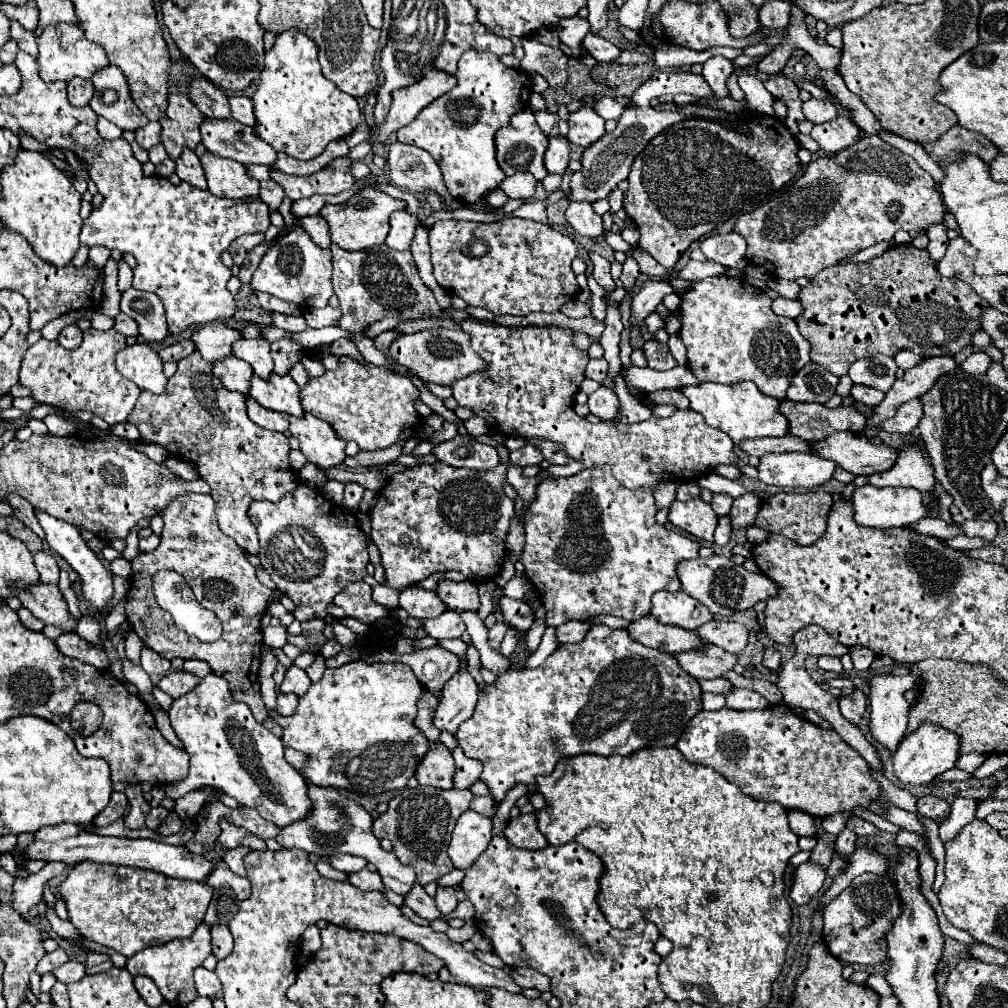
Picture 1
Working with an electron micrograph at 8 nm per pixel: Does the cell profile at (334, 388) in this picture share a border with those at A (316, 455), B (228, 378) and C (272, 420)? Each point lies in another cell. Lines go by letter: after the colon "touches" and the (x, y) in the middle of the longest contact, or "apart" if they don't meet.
A: touches (329, 424)
B: apart
C: apart

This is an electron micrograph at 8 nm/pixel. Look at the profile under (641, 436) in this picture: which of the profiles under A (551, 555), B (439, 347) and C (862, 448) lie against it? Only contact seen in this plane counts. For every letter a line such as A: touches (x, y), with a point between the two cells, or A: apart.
A: touches (617, 479)
B: touches (476, 353)
C: apart

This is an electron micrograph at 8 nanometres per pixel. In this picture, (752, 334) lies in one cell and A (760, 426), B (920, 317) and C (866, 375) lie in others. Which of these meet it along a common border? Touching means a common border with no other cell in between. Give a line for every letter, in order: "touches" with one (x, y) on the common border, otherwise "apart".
A: touches (745, 380)
B: touches (804, 337)
C: apart

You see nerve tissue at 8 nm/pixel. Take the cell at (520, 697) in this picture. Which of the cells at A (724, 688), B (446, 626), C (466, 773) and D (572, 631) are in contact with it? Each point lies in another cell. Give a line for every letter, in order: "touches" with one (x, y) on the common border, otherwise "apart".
A: touches (700, 687)
B: apart
C: touches (472, 758)
D: touches (577, 641)

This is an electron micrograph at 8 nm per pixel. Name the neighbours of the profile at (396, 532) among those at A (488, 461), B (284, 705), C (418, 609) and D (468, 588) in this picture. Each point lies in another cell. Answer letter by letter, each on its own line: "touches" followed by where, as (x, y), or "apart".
A: touches (469, 467)
B: apart
C: touches (407, 587)
D: touches (471, 580)

